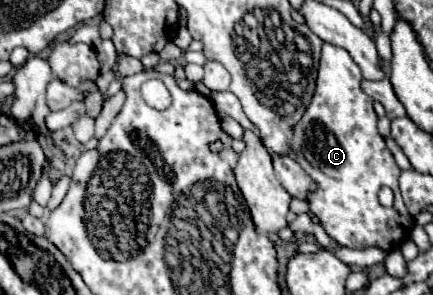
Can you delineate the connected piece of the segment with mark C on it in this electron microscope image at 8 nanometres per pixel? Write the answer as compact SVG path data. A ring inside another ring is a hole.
M323 44L317 88L303 118L295 124L291 148L301 168L317 184L317 188L309 192L307 202L325 232L347 248L381 248L391 252L409 238L413 216L407 212L397 184L401 170L377 132L373 98L363 92L361 80L361 70L347 50ZM381 186L389 186L395 192L395 206L385 208L379 204L377 192Z

